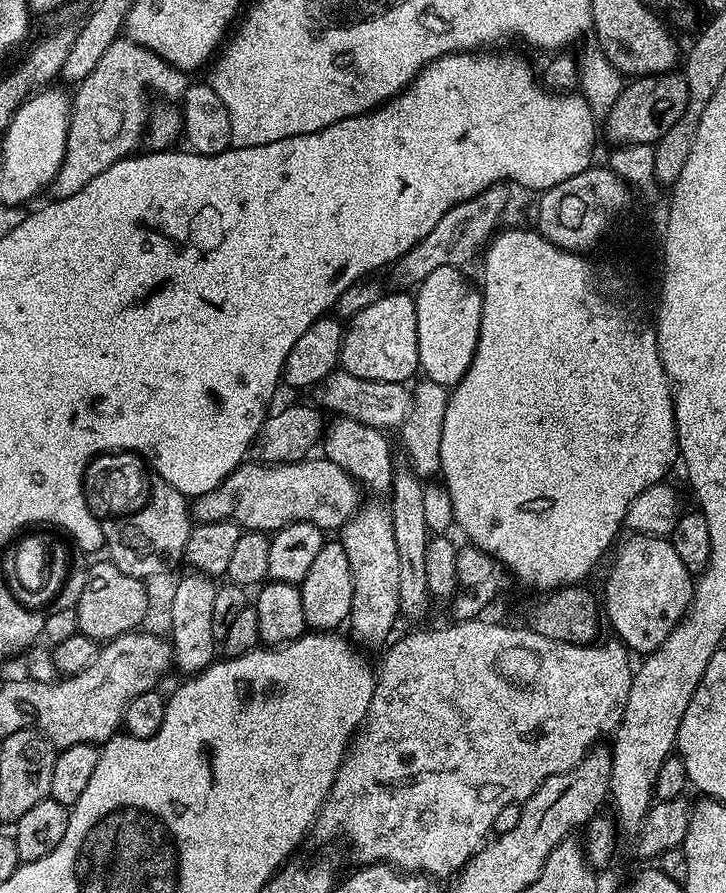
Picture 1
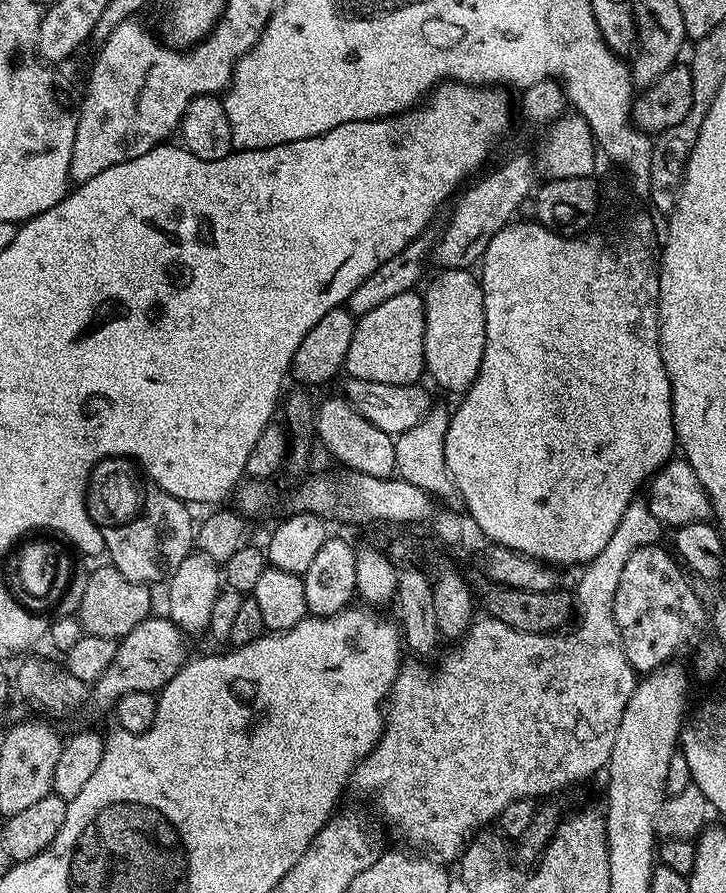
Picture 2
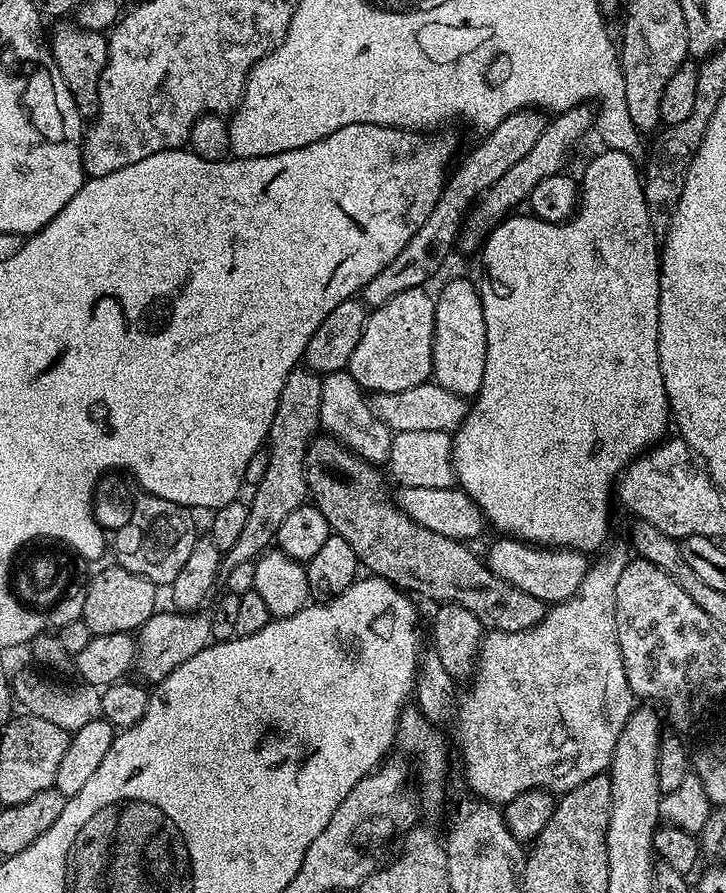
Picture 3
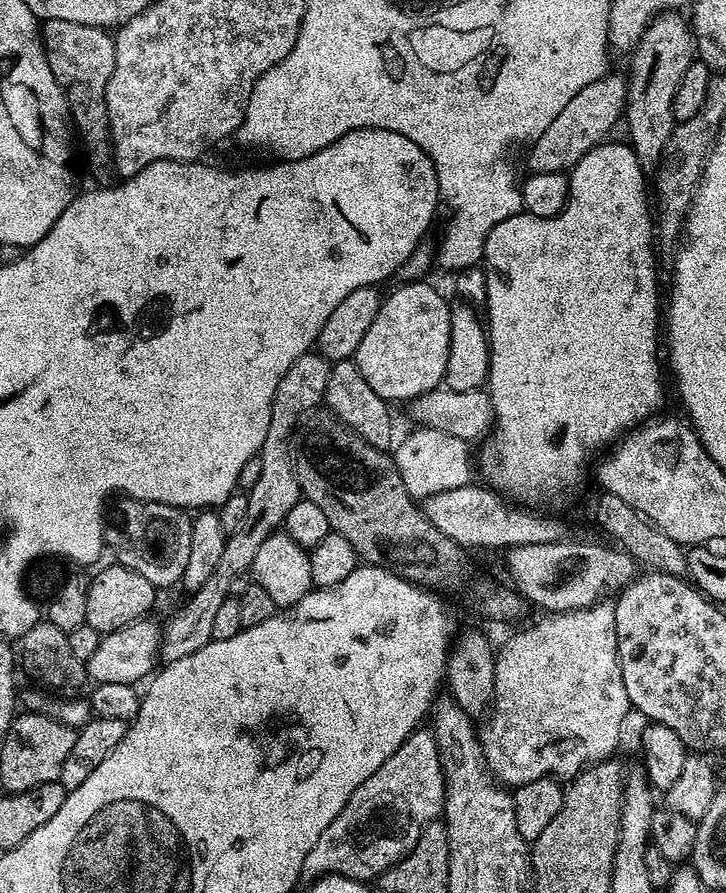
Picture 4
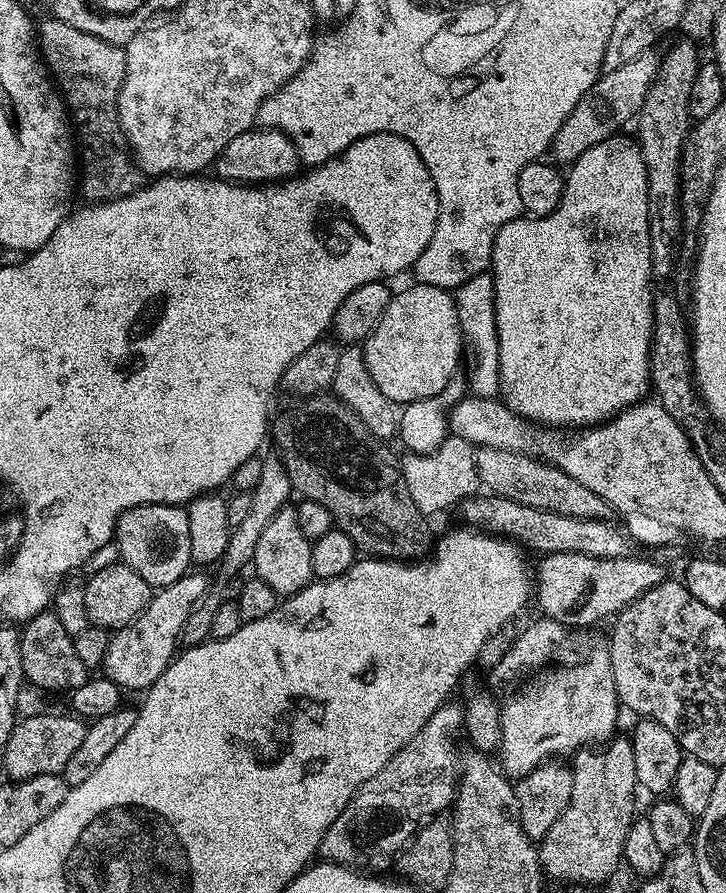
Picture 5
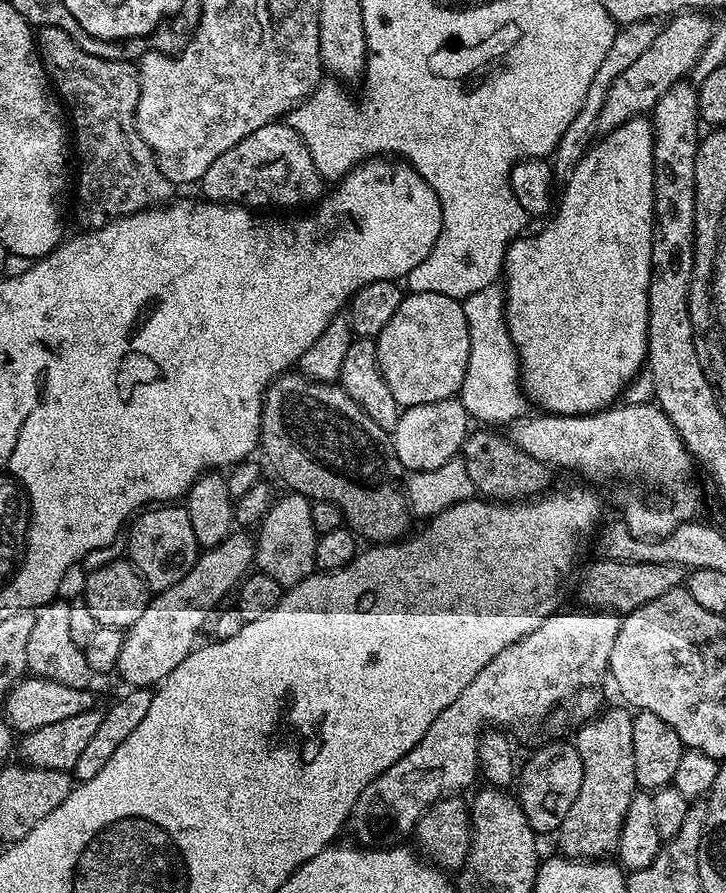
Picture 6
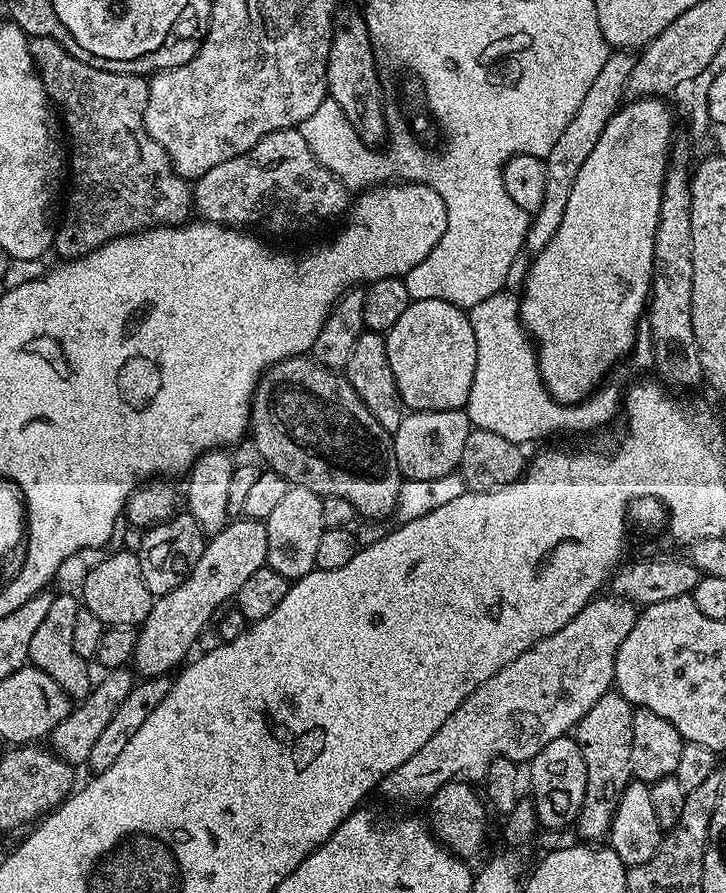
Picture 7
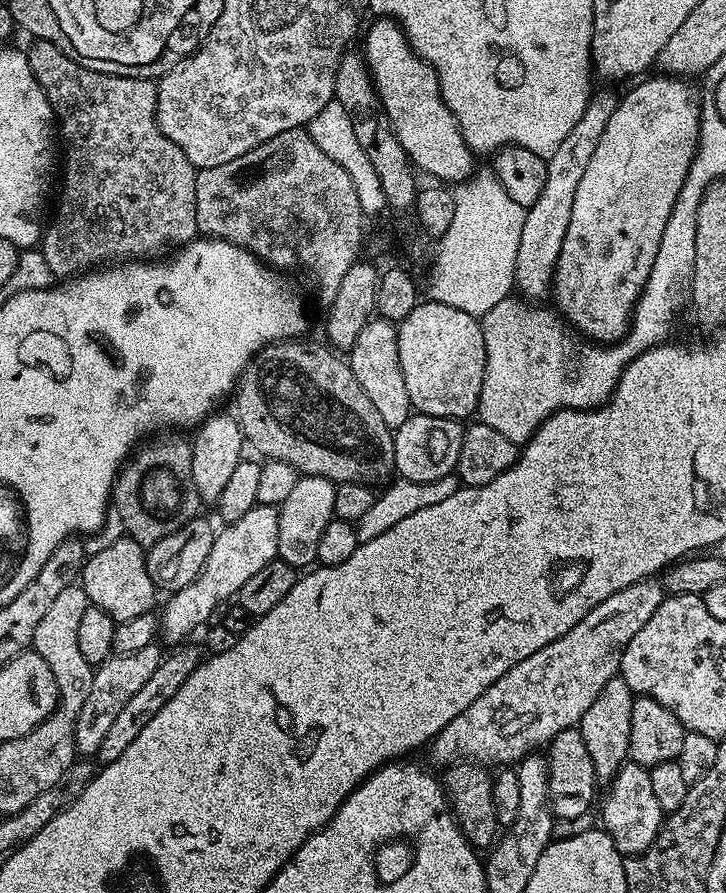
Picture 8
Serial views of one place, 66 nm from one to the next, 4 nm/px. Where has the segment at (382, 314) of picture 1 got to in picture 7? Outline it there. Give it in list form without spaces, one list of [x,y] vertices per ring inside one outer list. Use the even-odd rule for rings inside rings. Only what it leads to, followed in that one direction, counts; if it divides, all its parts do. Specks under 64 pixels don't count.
[[[413,300],[402,310],[398,322],[390,326],[384,336],[386,360],[398,386],[401,405],[413,412],[448,411],[463,409],[470,397],[471,382],[474,379],[478,349],[475,345],[474,329],[465,309],[445,300]]]

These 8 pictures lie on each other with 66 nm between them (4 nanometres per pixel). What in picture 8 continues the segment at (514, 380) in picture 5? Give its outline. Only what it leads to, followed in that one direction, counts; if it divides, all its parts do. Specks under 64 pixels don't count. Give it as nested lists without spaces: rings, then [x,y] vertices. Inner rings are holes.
[[[656,74],[653,80],[643,80],[639,81],[641,84],[637,88],[619,97],[602,138],[598,138],[594,155],[578,182],[574,210],[570,210],[570,226],[556,259],[555,307],[577,333],[585,332],[588,335],[585,337],[592,342],[615,342],[628,331],[632,311],[650,278],[666,222],[674,210],[688,171],[692,169],[700,141],[701,93],[696,92],[692,85],[695,83],[671,74]]]

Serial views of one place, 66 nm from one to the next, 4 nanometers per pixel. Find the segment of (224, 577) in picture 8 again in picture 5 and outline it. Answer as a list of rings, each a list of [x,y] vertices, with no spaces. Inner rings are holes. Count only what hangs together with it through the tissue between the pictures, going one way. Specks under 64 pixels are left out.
[[[189,571],[178,578],[178,582],[159,589],[127,626],[117,628],[111,633],[102,672],[121,690],[147,690],[171,666],[178,652],[176,644],[181,643],[180,635],[186,626],[186,618],[190,618],[190,614],[210,588],[207,578],[200,572],[203,571]]]

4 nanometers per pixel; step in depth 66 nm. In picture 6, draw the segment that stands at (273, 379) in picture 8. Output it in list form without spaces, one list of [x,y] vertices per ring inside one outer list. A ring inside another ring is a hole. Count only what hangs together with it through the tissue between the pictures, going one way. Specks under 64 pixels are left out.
[[[289,370],[283,376],[277,376],[268,385],[268,391],[264,394],[264,409],[260,415],[260,443],[258,448],[261,453],[264,451],[269,466],[289,484],[287,487],[291,491],[301,492],[313,502],[317,500],[334,502],[338,506],[338,510],[342,510],[347,527],[357,537],[363,538],[365,536],[368,542],[375,542],[376,544],[390,544],[409,535],[408,518],[410,519],[410,509],[408,494],[405,492],[406,471],[399,462],[398,454],[395,453],[393,437],[384,432],[382,426],[378,426],[378,422],[374,422],[374,418],[370,418],[370,414],[366,414],[366,410],[362,410],[362,406],[358,406],[358,402],[354,402],[354,398],[350,398],[350,394],[346,394],[346,390],[341,388],[339,383],[327,384],[321,380],[312,380],[296,370]]]

